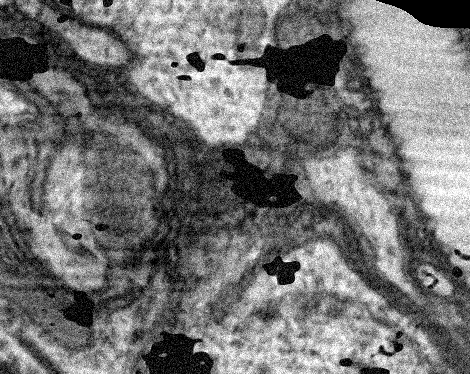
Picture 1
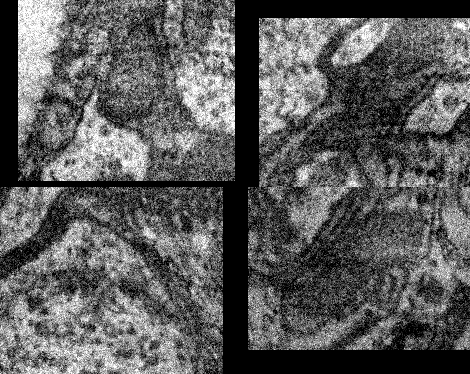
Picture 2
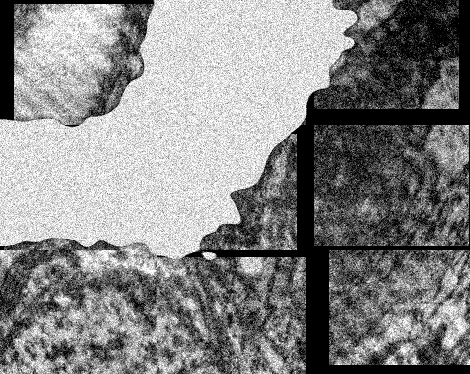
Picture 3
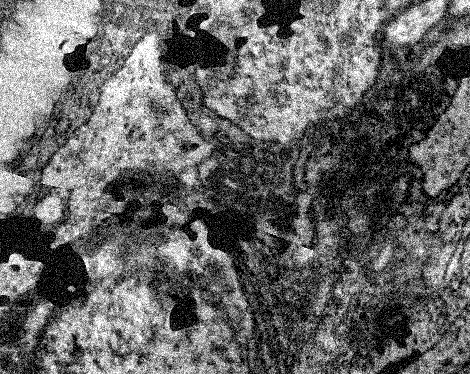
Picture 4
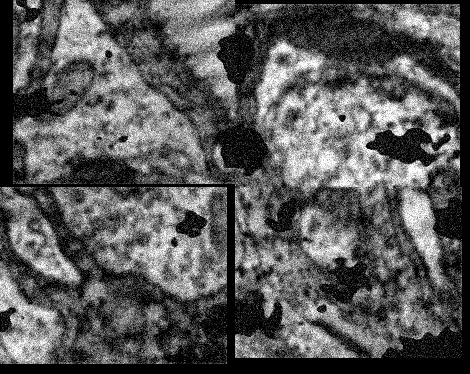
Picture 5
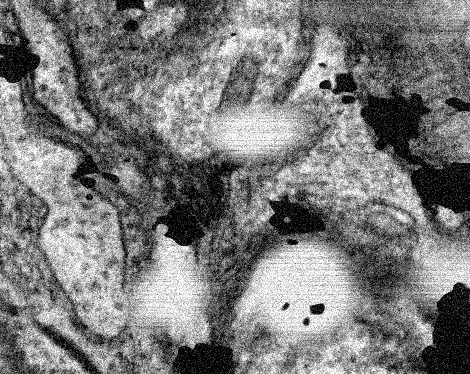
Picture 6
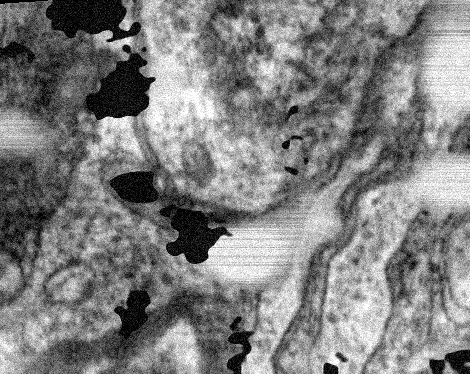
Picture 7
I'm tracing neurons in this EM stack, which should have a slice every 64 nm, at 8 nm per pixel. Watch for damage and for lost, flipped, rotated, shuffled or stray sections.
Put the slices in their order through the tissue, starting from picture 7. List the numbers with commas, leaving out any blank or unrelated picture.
7, 6, 5, 4, 3, 2, 1

